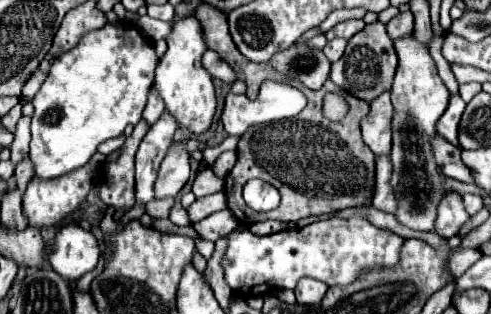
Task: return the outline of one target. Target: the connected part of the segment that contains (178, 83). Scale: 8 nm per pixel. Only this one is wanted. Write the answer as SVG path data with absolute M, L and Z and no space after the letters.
M190 16L180 22L174 22L172 34L166 38L166 42L168 42L168 50L160 58L160 64L156 68L154 88L164 100L166 110L174 116L176 124L200 136L202 132L208 132L212 126L216 114L216 94L210 74L200 64L200 58L206 52L206 44L198 20Z

